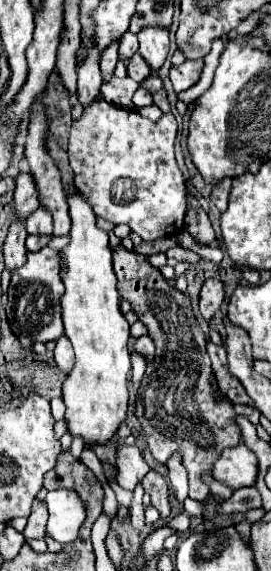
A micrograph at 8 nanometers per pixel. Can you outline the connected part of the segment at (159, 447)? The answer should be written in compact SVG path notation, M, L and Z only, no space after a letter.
M117 247L113 251L113 269L117 275L117 291L123 299L127 299L139 317L139 321L147 327L149 337L155 343L155 361L145 369L145 377L137 389L137 407L135 415L143 427L145 441L155 457L157 463L165 465L169 461L169 455L179 453L181 461L185 463L187 475L189 475L189 497L203 501L209 495L207 485L201 481L201 473L205 469L211 469L215 459L221 455L225 447L237 447L241 443L241 431L235 423L235 411L233 405L225 399L223 403L213 401L211 391L211 361L205 351L205 335L191 311L191 299L189 295L181 293L177 287L169 285L169 281L161 275L157 267L153 267L145 255L139 255L135 251L127 251L123 247Z

